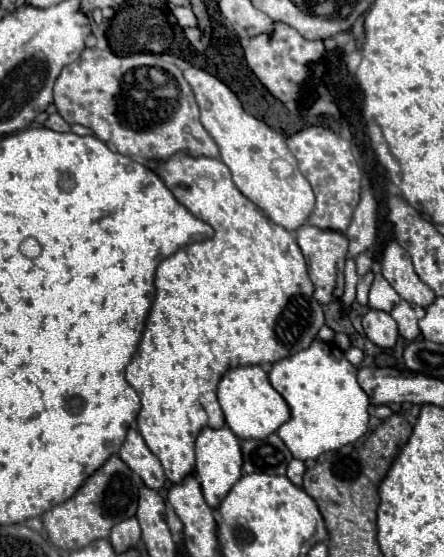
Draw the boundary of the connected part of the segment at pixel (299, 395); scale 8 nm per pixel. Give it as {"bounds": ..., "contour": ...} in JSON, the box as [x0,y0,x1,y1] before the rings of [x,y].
{"bounds":[268,338,370,460],"contour":[[[316,338],[308,348],[274,362],[268,378],[290,408],[290,420],[278,428],[278,436],[294,458],[310,460],[322,452],[338,450],[368,430],[370,400],[356,382],[356,368],[336,344]]]}

